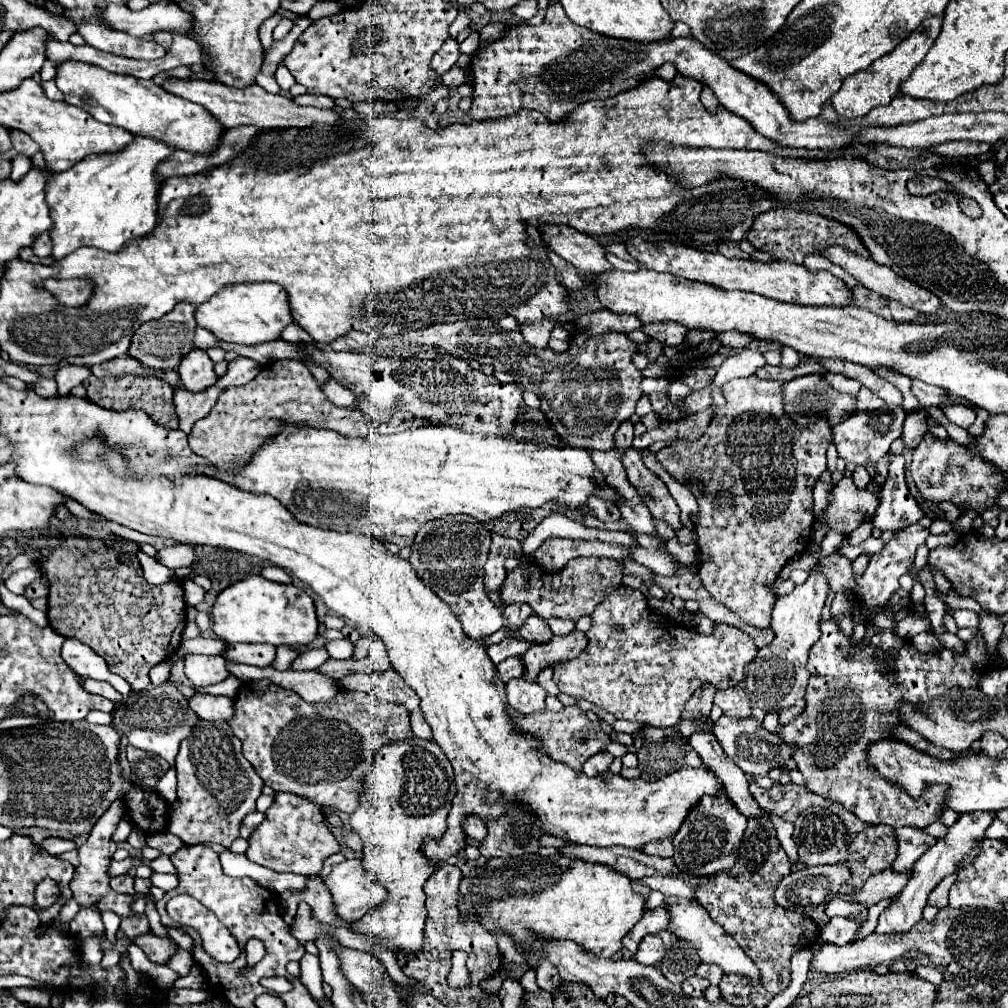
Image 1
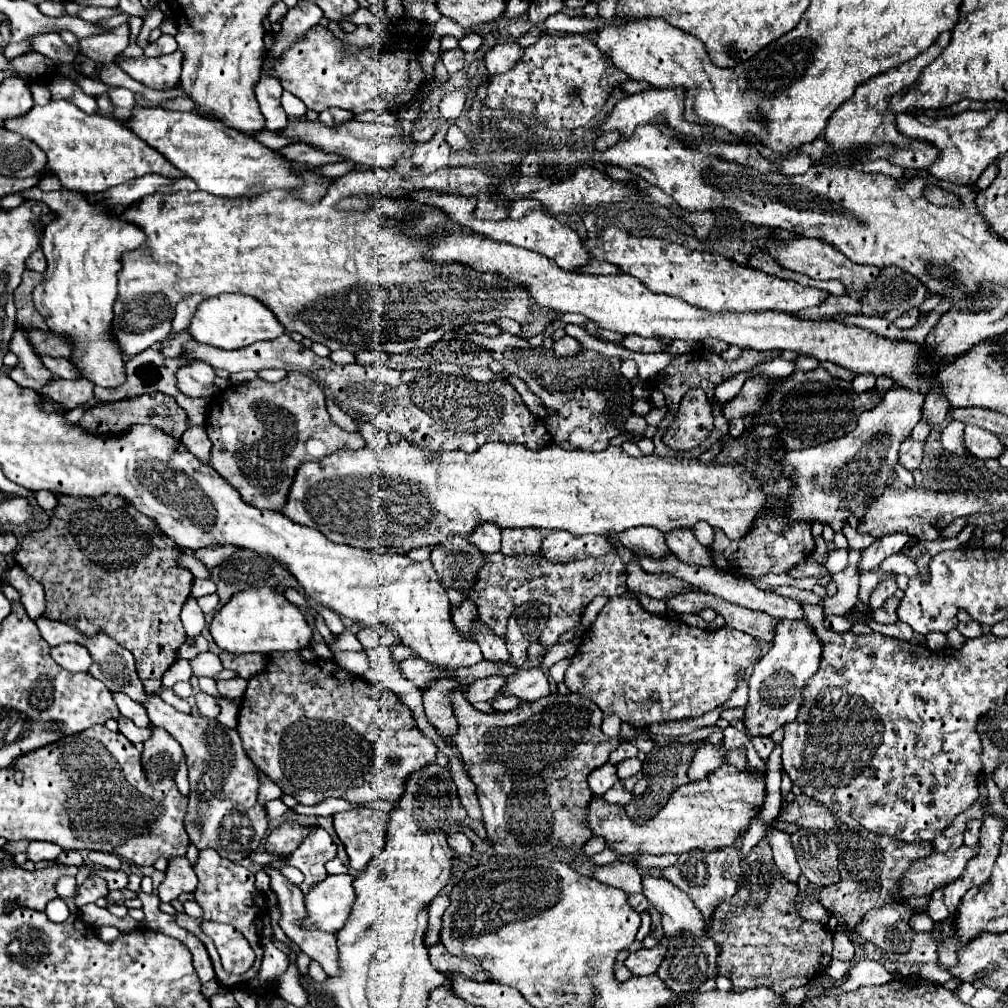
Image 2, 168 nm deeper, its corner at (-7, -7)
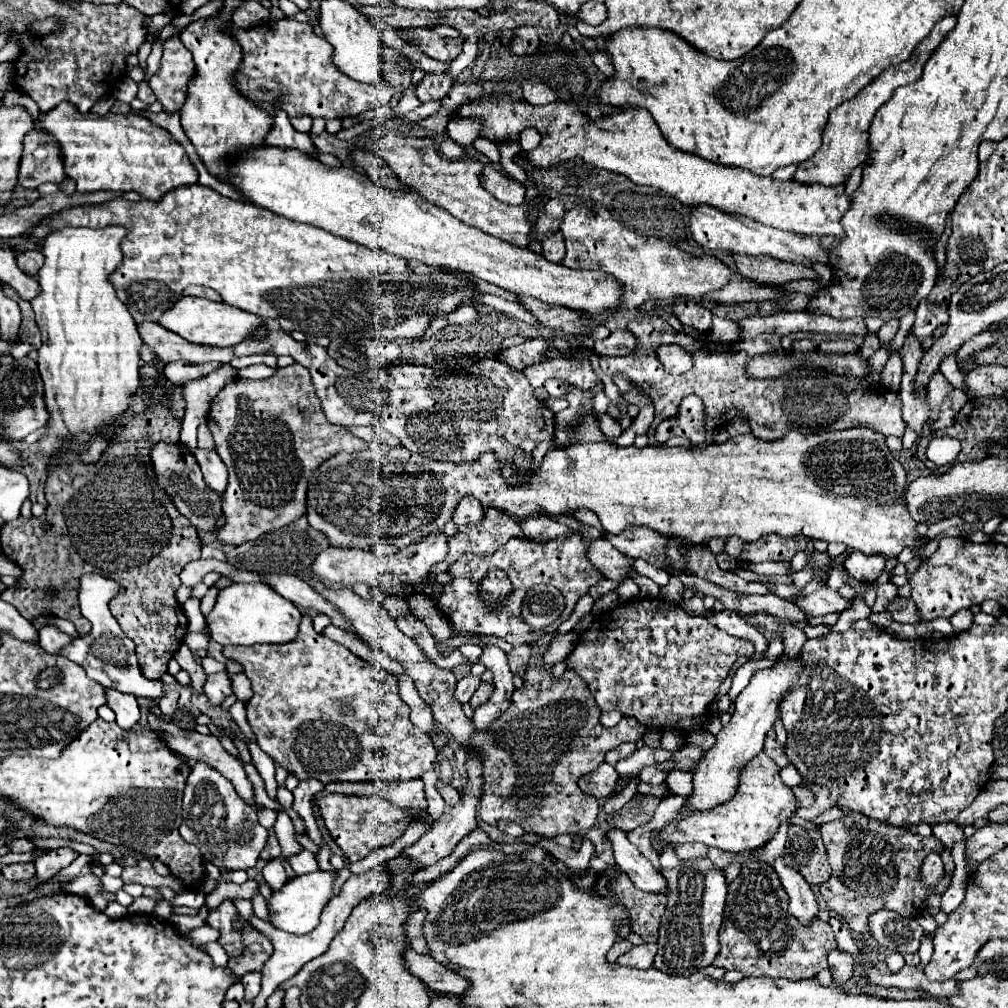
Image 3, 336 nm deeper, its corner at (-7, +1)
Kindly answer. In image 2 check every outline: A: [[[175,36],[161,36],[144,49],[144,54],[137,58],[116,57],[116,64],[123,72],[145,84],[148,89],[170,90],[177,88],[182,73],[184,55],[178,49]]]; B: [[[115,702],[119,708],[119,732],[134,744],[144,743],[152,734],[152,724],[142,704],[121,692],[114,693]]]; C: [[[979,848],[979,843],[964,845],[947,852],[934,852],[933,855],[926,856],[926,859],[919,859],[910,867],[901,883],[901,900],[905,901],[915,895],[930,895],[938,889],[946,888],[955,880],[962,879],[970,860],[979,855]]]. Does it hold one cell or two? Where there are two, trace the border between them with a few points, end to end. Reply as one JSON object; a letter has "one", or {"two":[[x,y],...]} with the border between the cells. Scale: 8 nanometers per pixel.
{"A":{"two":[[178,49],[171,53],[154,57],[143,55]]},"B":{"two":[[120,715],[130,719],[139,727],[148,726],[150,728]]},"C":"one"}

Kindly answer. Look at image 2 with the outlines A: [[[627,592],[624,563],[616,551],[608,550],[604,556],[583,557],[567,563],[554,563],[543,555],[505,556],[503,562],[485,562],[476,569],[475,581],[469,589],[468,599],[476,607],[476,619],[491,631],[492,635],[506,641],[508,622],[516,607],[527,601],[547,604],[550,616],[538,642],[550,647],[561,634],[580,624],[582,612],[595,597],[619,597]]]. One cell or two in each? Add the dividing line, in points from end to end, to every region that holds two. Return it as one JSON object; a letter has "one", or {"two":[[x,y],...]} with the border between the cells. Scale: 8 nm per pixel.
{"A":"one"}

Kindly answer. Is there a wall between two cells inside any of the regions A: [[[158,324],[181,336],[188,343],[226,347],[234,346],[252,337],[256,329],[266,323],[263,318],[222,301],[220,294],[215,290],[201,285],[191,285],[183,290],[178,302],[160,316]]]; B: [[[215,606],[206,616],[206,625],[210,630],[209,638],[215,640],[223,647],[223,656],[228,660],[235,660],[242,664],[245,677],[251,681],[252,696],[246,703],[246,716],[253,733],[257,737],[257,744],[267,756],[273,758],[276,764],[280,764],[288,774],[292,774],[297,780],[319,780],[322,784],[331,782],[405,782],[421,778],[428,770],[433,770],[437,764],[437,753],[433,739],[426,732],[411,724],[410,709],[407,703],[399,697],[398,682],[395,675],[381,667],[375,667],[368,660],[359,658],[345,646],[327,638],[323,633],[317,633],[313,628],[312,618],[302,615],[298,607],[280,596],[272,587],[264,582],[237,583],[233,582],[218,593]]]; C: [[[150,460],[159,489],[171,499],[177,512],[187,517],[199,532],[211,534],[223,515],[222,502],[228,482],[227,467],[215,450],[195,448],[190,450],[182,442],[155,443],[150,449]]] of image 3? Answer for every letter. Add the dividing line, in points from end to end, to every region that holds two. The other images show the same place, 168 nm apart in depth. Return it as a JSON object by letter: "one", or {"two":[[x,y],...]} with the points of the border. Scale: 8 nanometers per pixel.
{"A":{"two":[[182,295],[188,294],[207,297],[211,300],[220,300]]},"B":{"two":[[302,615],[297,633],[291,640],[282,643],[230,644],[224,646]]},"C":{"two":[[192,450],[204,481],[210,488],[222,495]]}}

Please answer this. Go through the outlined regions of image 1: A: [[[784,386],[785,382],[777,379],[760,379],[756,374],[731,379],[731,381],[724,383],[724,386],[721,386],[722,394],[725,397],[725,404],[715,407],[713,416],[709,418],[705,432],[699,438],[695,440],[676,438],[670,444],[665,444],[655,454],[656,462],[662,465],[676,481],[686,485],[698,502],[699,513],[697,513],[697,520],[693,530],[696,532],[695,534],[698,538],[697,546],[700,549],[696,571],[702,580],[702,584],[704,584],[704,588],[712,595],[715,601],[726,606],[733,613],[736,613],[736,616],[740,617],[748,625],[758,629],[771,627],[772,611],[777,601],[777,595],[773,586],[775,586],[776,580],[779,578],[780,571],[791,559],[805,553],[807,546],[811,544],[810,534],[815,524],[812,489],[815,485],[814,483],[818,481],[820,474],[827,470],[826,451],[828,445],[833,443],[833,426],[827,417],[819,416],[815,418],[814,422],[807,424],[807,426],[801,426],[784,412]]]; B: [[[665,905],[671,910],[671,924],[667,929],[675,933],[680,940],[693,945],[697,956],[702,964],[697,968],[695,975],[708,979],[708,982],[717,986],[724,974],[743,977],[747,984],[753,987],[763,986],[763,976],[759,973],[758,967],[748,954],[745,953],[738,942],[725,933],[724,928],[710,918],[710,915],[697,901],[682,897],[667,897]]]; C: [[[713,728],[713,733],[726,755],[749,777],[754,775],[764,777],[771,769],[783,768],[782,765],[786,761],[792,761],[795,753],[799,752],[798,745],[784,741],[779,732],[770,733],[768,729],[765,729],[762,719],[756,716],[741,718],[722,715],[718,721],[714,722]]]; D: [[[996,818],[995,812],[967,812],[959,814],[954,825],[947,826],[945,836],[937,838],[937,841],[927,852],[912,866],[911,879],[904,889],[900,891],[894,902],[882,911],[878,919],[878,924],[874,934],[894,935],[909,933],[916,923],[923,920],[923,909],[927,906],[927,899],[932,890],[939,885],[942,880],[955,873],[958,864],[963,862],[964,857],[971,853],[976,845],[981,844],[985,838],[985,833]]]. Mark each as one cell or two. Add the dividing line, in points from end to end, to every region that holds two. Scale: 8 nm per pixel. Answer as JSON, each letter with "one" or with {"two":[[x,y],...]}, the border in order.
{"A":"one","B":{"two":[[702,963],[715,963],[725,973]]},"C":"one","D":"one"}

